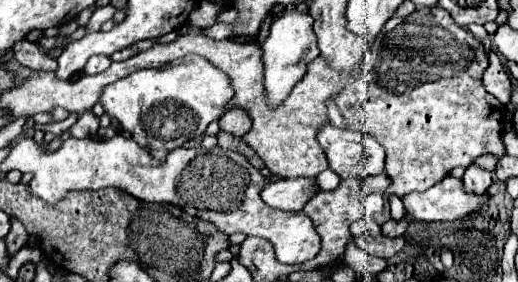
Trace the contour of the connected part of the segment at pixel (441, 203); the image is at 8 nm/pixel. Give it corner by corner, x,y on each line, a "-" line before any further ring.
446,177
424,193
410,193
404,197
406,213
422,221
454,221
468,217
482,209
490,193
466,195
462,191
462,179

